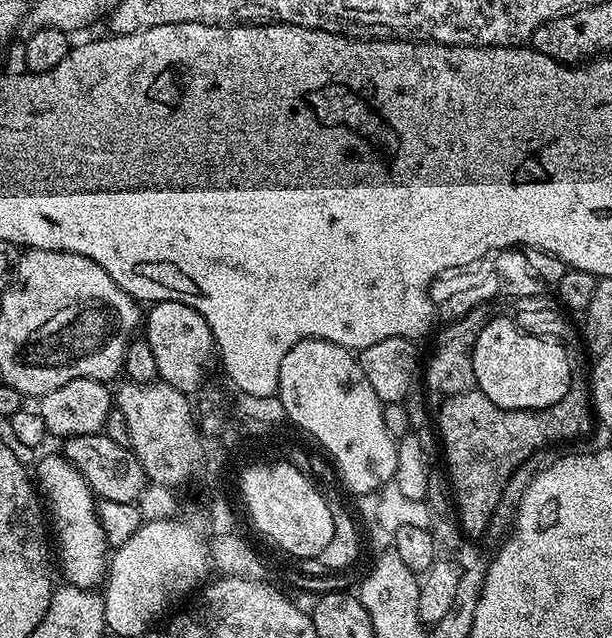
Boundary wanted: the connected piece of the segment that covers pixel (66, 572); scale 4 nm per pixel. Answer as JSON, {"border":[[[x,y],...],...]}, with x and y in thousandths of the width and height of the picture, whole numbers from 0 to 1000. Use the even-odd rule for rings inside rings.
{"border":[[[69,716],[60,723],[60,766],[74,787],[80,817],[87,824],[88,846],[90,842],[96,846],[93,886],[95,890],[96,886],[103,890],[101,909],[111,917],[154,925],[170,915],[178,898],[178,850],[162,818],[158,779],[149,771],[141,751],[109,724],[108,716]]]}

